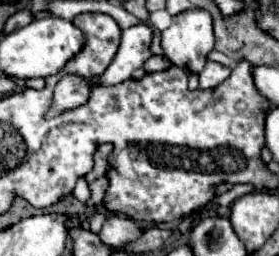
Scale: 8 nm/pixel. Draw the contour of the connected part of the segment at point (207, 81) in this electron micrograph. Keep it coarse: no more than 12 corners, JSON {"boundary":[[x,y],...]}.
{"boundary":[[215,61],[199,73],[199,87],[213,89],[231,75],[229,67]]}

